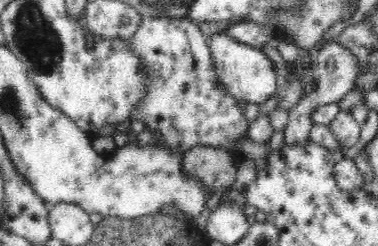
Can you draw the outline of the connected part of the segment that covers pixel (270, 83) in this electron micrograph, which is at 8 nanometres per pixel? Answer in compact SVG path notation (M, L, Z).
M215 33L209 39L209 48L215 65L215 73L228 95L241 99L245 103L259 105L277 93L279 88L276 85L274 64L262 50L247 46L224 33Z

